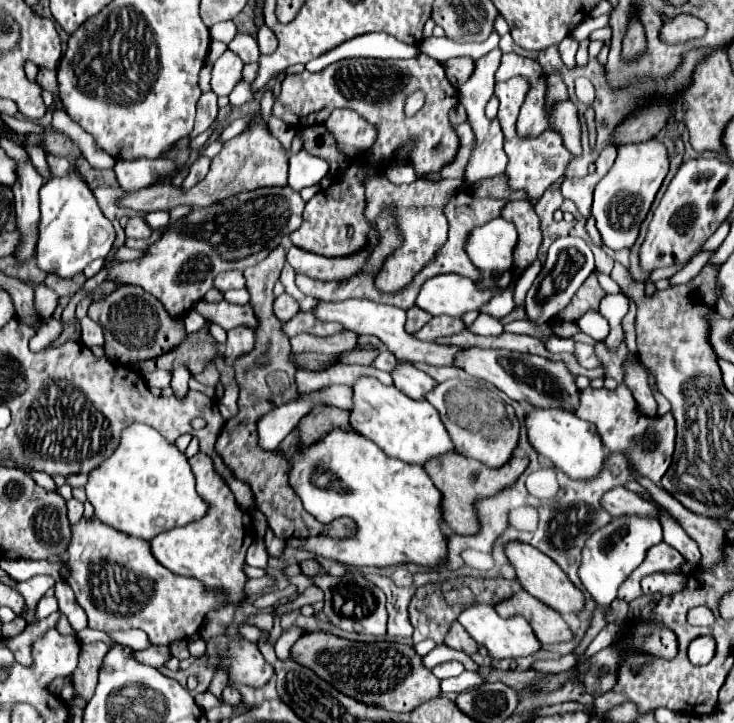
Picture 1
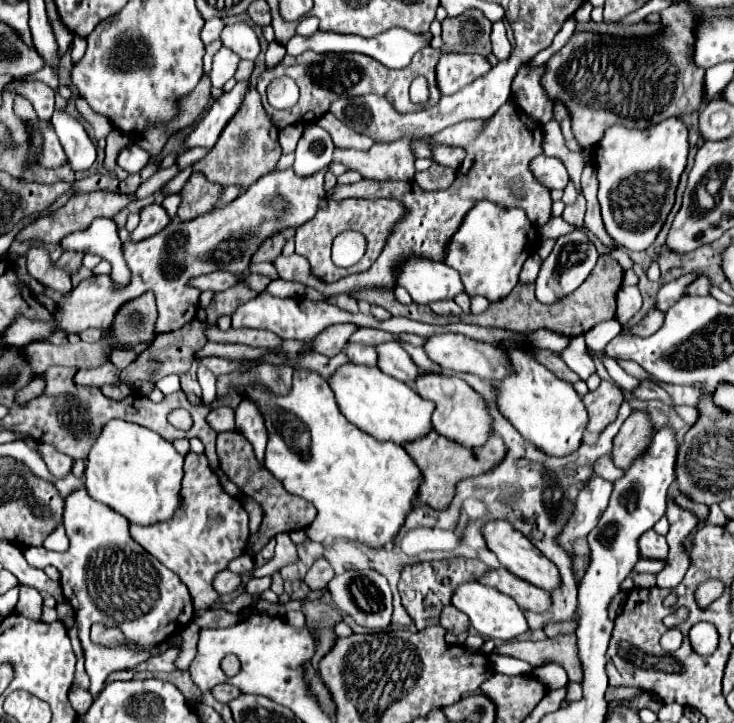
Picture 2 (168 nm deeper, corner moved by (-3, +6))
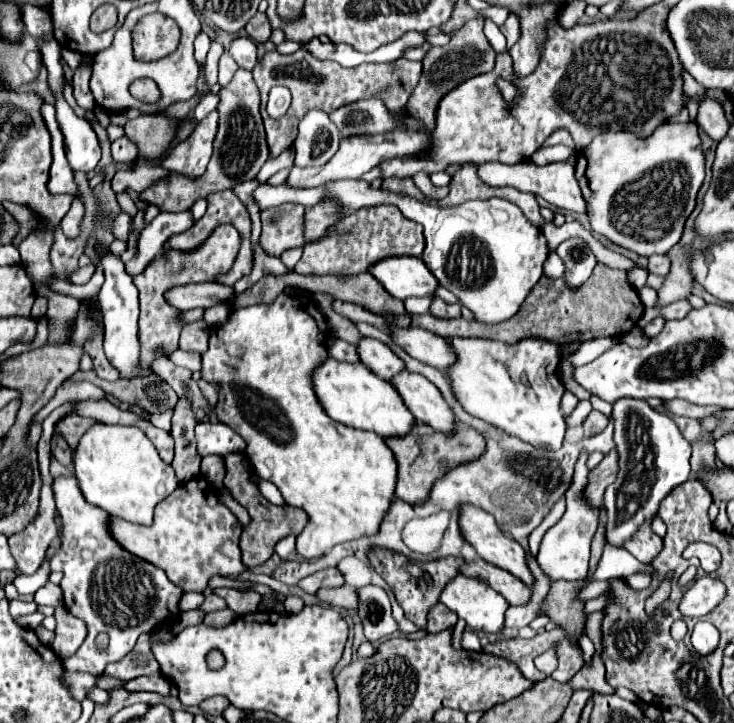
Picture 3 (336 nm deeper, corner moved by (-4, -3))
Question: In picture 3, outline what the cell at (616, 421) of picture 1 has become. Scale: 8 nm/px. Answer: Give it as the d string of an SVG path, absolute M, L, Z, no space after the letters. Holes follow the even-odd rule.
M591 410L591 414L585 418L583 422L583 430L585 430L585 436L595 436L599 432L605 430L609 418L605 414L601 414L599 410Z

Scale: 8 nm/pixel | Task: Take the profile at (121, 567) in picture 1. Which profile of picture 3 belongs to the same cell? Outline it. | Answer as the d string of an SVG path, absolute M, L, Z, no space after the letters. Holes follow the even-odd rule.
M73 476L57 478L53 482L57 512L63 522L61 548L51 558L51 570L61 570L61 590L65 608L87 624L87 638L81 648L67 660L67 670L81 670L93 676L103 674L103 666L121 660L137 642L143 632L153 632L159 622L171 624L181 614L181 588L173 586L165 572L131 552L121 550L121 544L113 540L109 532L109 514L81 496L81 488ZM99 632L109 634L109 648L99 652L95 648L95 636Z

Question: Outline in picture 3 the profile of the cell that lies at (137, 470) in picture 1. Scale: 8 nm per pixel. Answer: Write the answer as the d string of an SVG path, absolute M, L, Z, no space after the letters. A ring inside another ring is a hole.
M95 424L79 440L73 462L79 488L87 502L103 508L111 516L121 516L141 526L153 524L155 506L179 486L171 464L161 460L153 442L135 426Z

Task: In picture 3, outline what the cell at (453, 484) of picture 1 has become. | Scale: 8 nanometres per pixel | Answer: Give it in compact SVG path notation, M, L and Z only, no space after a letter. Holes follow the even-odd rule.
M419 422L407 436L387 440L387 446L393 450L399 464L399 482L397 482L397 492L395 492L397 498L401 498L407 504L425 504L425 500L429 500L429 488L433 488L433 484L441 476L445 476L449 468L455 468L457 464L473 462L481 458L481 454L485 454L487 444L485 444L485 438L477 430L467 428L465 424L457 422L457 428L453 434L455 434L453 438L445 436L441 432L435 432L427 424Z

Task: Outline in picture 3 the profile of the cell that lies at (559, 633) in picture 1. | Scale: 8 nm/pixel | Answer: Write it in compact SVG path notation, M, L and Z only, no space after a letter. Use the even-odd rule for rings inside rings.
M479 560L475 564L465 562L461 566L461 574L473 576L473 578L489 584L495 592L499 592L509 602L509 606L525 606L531 600L531 588L527 588L513 574L509 574L485 560Z

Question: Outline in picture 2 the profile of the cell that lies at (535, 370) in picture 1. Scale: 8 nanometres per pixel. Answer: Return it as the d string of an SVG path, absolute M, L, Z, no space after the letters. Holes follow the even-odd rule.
M434 333L426 339L424 351L434 363L438 363L444 369L466 371L466 373L472 373L472 375L478 375L478 377L490 379L490 381L502 379L504 371L508 371L508 359L504 359L504 351L500 351L500 347L470 339L460 333Z

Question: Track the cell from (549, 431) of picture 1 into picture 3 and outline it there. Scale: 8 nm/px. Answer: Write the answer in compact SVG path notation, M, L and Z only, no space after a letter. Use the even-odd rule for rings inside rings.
M455 338L451 346L457 354L457 362L449 368L449 380L455 396L469 414L535 448L557 450L563 446L567 422L561 412L565 388L555 376L561 364L557 344L537 338L517 344L485 338Z

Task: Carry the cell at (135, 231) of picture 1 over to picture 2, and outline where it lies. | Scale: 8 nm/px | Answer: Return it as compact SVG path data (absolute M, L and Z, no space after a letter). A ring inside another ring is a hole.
M156 203L148 205L140 211L140 225L132 231L130 241L134 241L134 243L144 241L144 239L156 235L156 231L162 231L168 223L170 223L170 217L162 205L156 205Z

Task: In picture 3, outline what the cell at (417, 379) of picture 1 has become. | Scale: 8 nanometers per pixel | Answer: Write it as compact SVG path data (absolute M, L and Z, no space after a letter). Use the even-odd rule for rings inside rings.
M363 338L357 346L357 352L361 356L361 362L379 378L393 382L393 376L401 374L405 370L403 360L383 342L375 338Z

